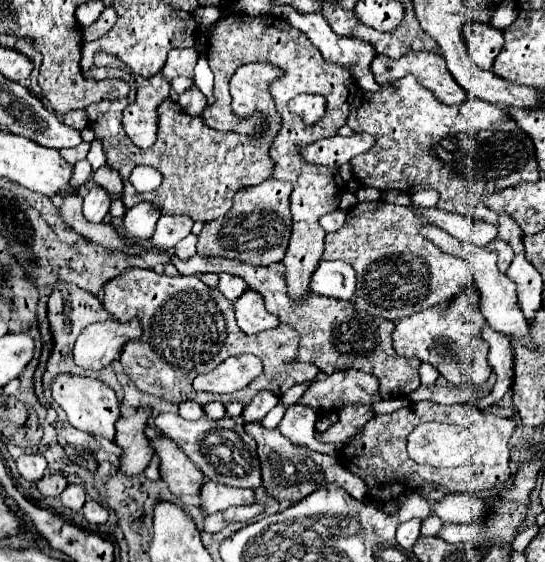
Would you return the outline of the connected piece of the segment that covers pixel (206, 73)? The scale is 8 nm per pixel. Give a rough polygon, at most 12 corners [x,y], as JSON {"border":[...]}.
{"border":[[200,56],[194,82],[206,94],[208,104],[212,96],[212,70],[208,60]]}

